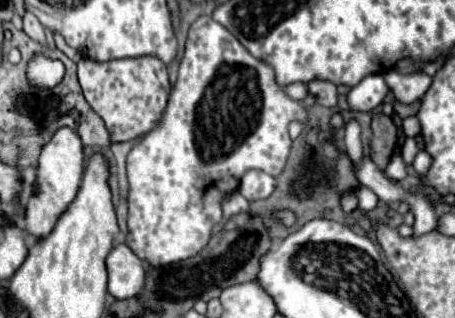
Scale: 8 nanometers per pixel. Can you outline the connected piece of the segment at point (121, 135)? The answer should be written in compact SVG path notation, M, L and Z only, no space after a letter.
M83 57L79 63L79 83L87 103L105 121L111 141L131 141L155 129L163 117L169 101L169 75L165 63L157 57L137 57L137 59L117 59L99 63Z

